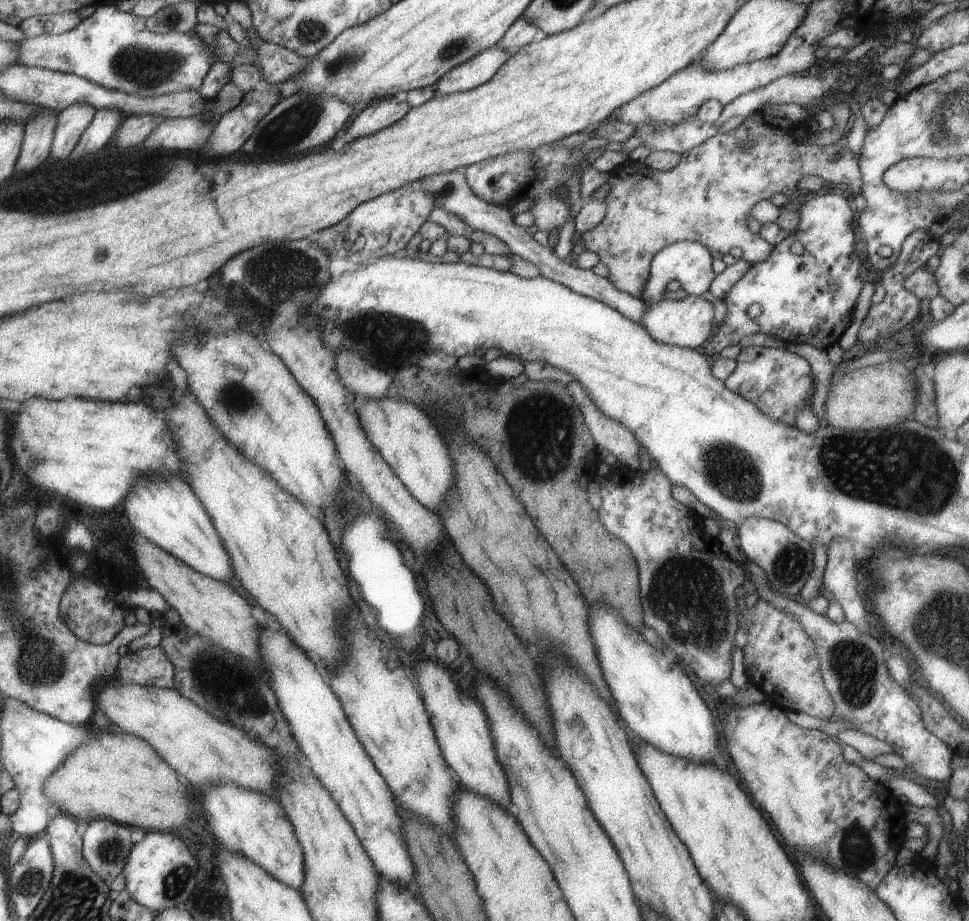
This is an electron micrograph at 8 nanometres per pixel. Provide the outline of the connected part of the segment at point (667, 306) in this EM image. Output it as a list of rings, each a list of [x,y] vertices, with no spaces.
[[[685,295],[682,299],[661,299],[649,305],[639,324],[645,328],[653,340],[678,347],[697,348],[711,337],[716,327],[713,319],[713,306],[697,295]]]

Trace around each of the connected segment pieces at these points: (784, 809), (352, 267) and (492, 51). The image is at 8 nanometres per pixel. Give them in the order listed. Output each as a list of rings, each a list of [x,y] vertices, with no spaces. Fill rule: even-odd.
[[[763,703],[747,705],[746,707],[732,706],[729,714],[727,714],[727,720],[723,722],[723,738],[731,762],[733,762],[735,768],[737,768],[737,772],[739,772],[741,782],[745,784],[747,792],[751,794],[751,798],[755,800],[755,804],[759,806],[759,809],[767,814],[767,818],[769,818],[768,820],[771,821],[771,824],[775,824],[775,828],[777,828],[779,834],[781,834],[781,838],[783,838],[783,842],[787,846],[791,846],[795,850],[799,848],[797,851],[805,851],[808,856],[813,854],[816,859],[831,865],[831,867],[839,867],[845,873],[851,874],[853,877],[861,880],[861,883],[864,883],[871,891],[875,891],[885,873],[892,866],[895,866],[895,858],[906,840],[905,832],[908,822],[905,820],[903,805],[883,784],[871,780],[861,768],[847,762],[843,758],[841,744],[836,737],[829,737],[818,729],[799,727],[791,723],[785,717],[785,713],[786,711],[783,709],[775,706],[768,707],[767,705],[763,705]]]
[[[407,184],[359,204],[337,224],[312,232],[308,239],[328,250],[332,270],[356,271],[370,261],[396,256],[433,209],[434,198],[430,192],[419,184]]]
[[[495,44],[448,70],[435,83],[436,94],[463,92],[489,80],[490,76],[509,58],[507,50]]]

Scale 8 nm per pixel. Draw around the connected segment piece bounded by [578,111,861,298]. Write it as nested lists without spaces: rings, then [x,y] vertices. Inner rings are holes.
[[[757,111],[756,113],[747,115],[737,128],[729,130],[725,133],[715,133],[711,138],[704,140],[700,145],[693,147],[687,152],[681,153],[678,163],[671,168],[671,170],[656,171],[652,168],[646,167],[644,163],[625,160],[621,165],[617,165],[611,170],[611,172],[609,172],[610,175],[605,182],[610,186],[610,190],[605,198],[606,213],[603,220],[601,220],[601,222],[596,224],[594,227],[591,227],[588,231],[585,231],[583,234],[579,235],[578,238],[581,240],[584,250],[597,255],[599,262],[607,267],[608,274],[606,279],[609,280],[609,282],[613,284],[617,290],[623,291],[631,296],[635,296],[635,298],[640,298],[645,281],[649,278],[648,274],[650,271],[650,262],[653,255],[657,251],[660,251],[663,247],[669,246],[673,243],[678,243],[679,241],[689,241],[702,244],[710,252],[712,258],[721,259],[721,257],[728,253],[731,248],[738,246],[742,250],[744,260],[749,265],[764,261],[768,257],[768,254],[773,250],[773,247],[762,239],[760,235],[752,233],[748,227],[748,218],[754,204],[757,204],[762,200],[769,201],[769,198],[778,192],[784,194],[786,197],[789,197],[792,192],[797,190],[797,182],[799,182],[799,179],[802,178],[802,176],[819,176],[819,178],[822,178],[825,182],[831,182],[831,184],[837,184],[840,182],[841,184],[847,184],[851,194],[854,194],[855,196],[857,196],[860,192],[861,175],[858,165],[859,155],[851,153],[851,150],[847,147],[847,141],[845,139],[846,136],[843,135],[837,142],[834,143],[834,145],[818,146],[807,142],[808,134],[809,130],[797,122],[790,122],[789,120],[773,120],[768,118],[761,111]],[[747,141],[751,141],[754,145],[749,150],[743,151],[742,144]],[[834,154],[839,154],[839,160],[831,162],[830,158]]]

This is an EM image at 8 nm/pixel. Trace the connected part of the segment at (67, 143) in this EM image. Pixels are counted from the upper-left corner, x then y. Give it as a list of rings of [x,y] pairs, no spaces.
[[[78,102],[58,111],[50,158],[61,160],[70,156],[83,130],[91,122],[96,110],[86,102]]]

